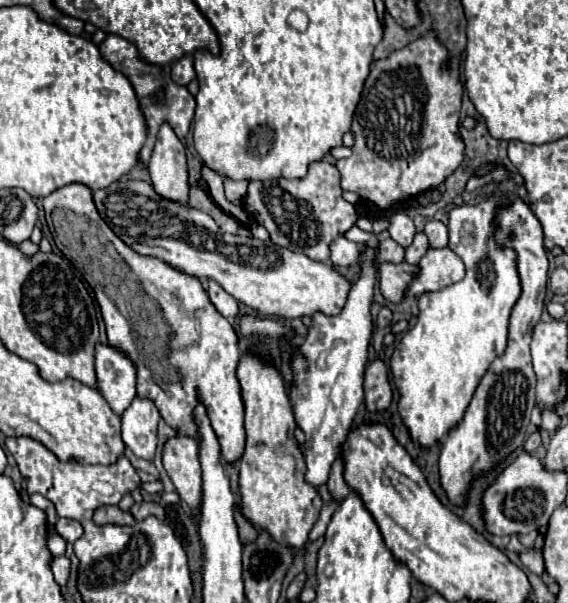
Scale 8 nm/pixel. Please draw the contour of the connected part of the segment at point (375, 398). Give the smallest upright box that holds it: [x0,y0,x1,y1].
[364,359,392,411]

